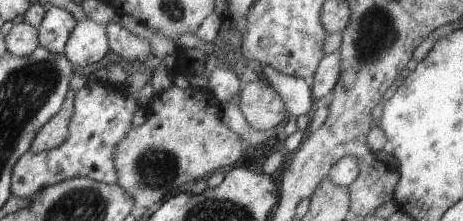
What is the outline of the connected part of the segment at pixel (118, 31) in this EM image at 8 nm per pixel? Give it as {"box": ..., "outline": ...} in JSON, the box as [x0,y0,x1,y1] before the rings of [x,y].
{"box":[105,22,154,68],"outline":[[[110,22],[105,30],[109,41],[109,49],[120,58],[134,62],[136,68],[136,62],[148,56],[154,57],[150,42],[146,38],[136,36],[122,25],[113,22]]]}

